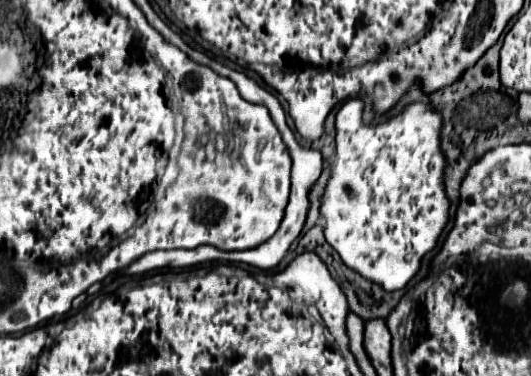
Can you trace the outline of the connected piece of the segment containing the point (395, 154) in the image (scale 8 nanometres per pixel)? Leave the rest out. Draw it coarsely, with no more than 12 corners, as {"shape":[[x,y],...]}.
{"shape":[[443,115],[335,117],[327,243],[403,289],[449,223]]}

